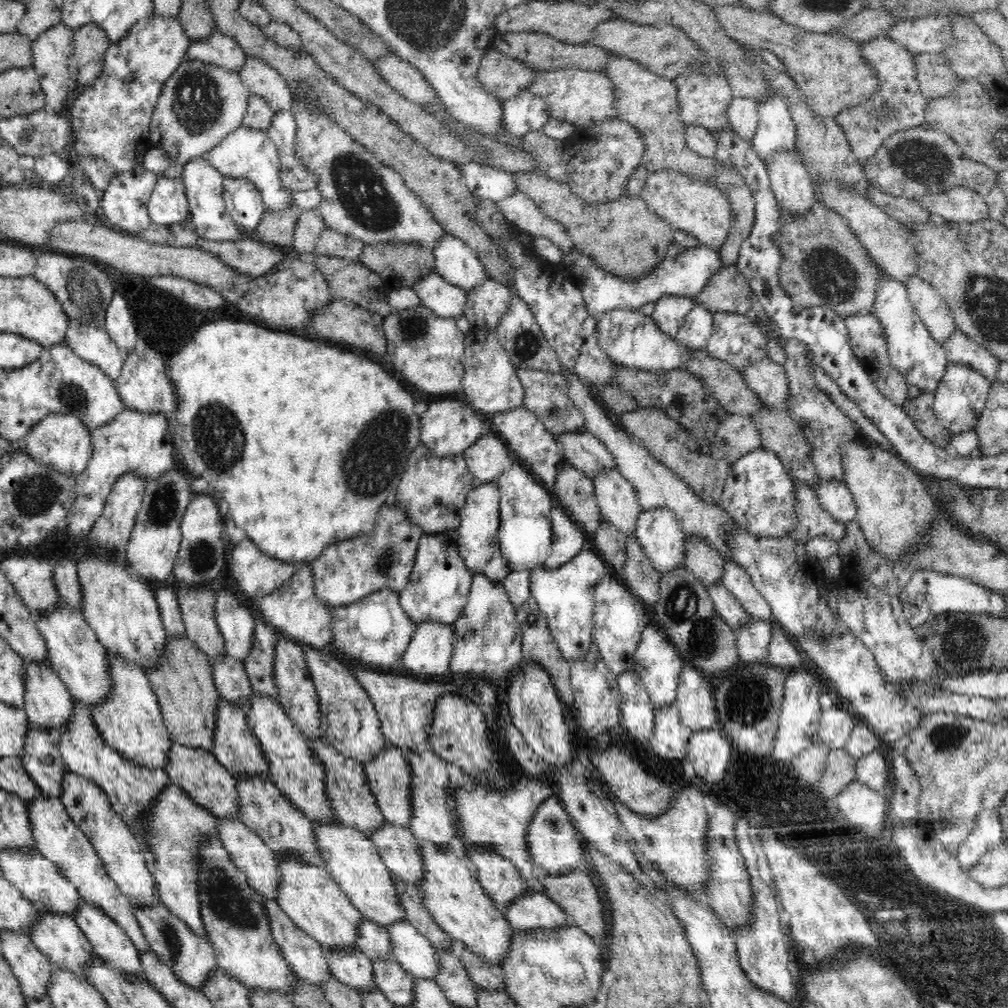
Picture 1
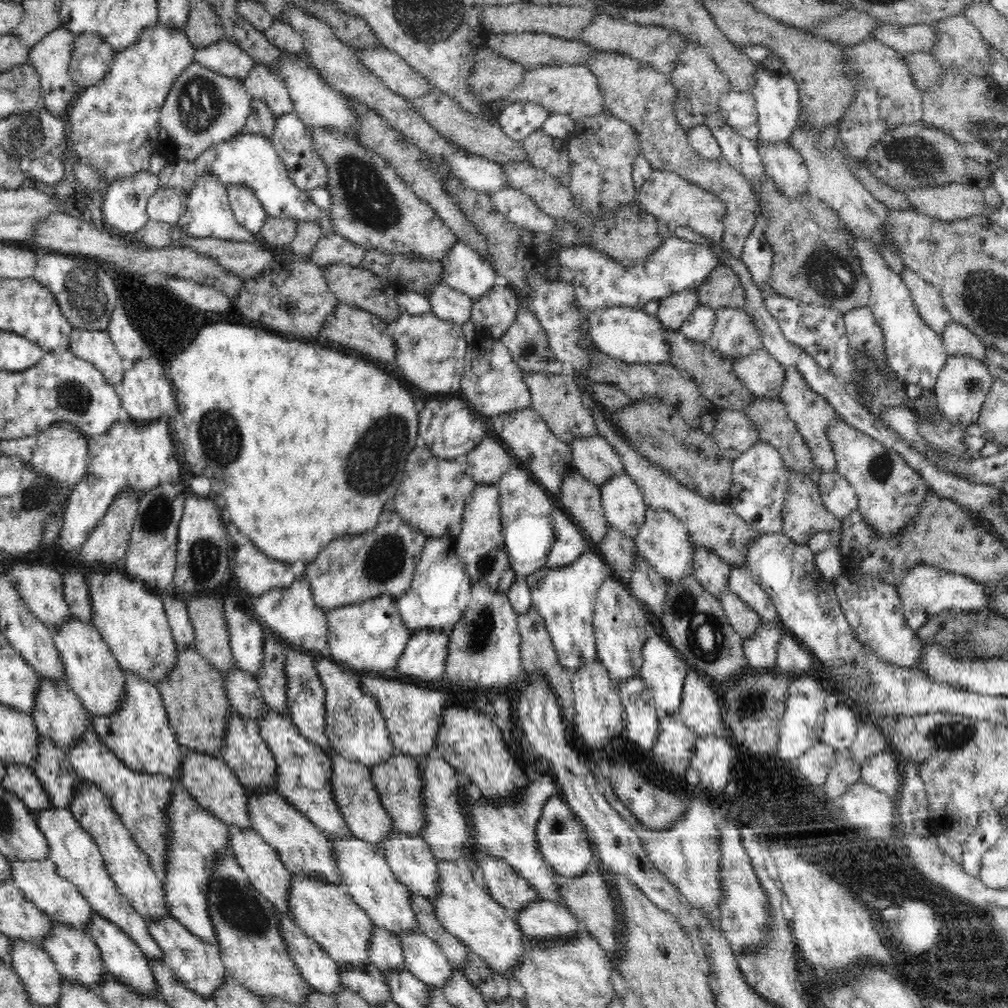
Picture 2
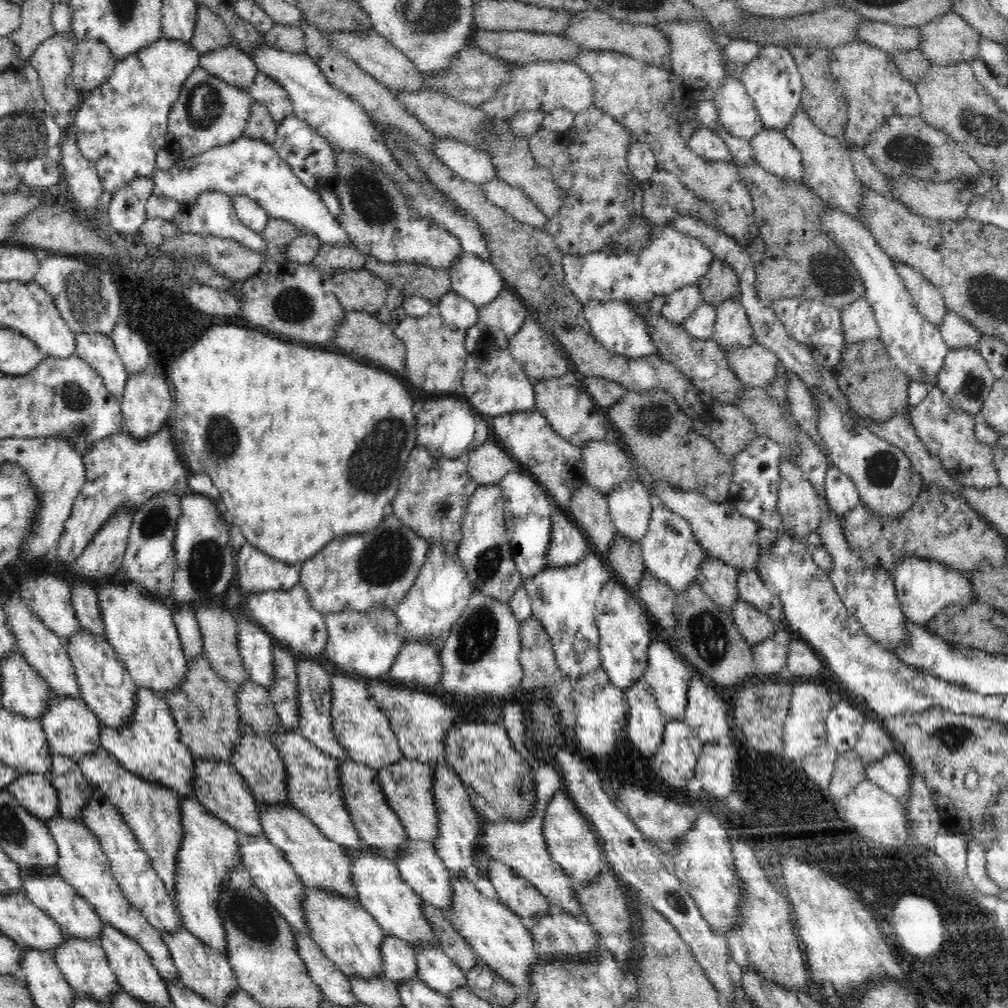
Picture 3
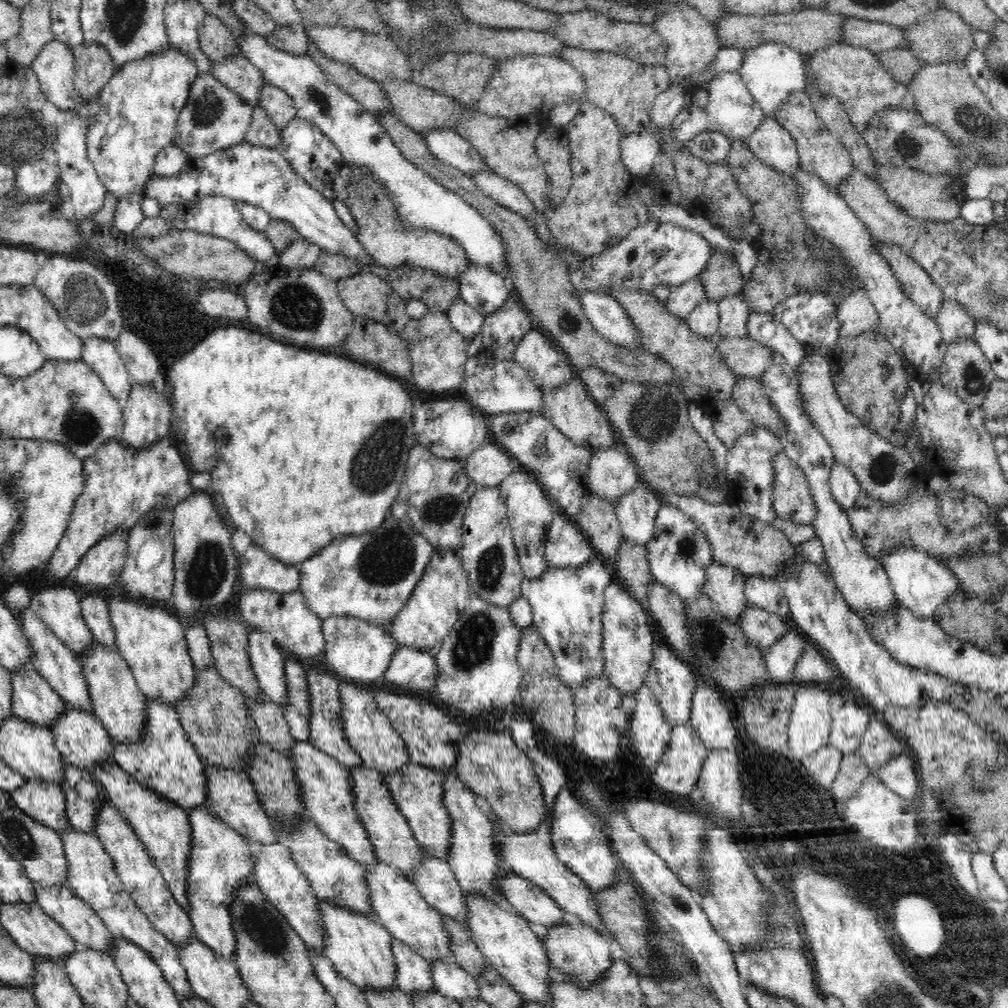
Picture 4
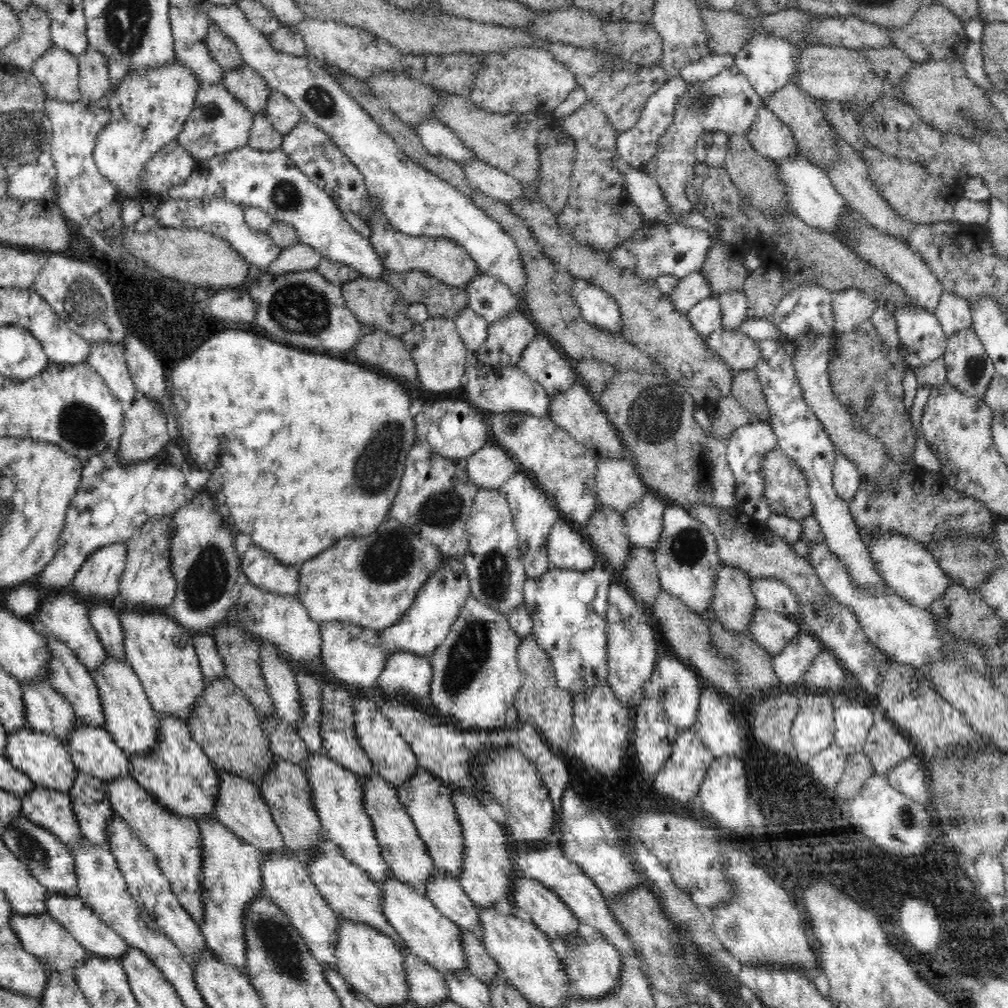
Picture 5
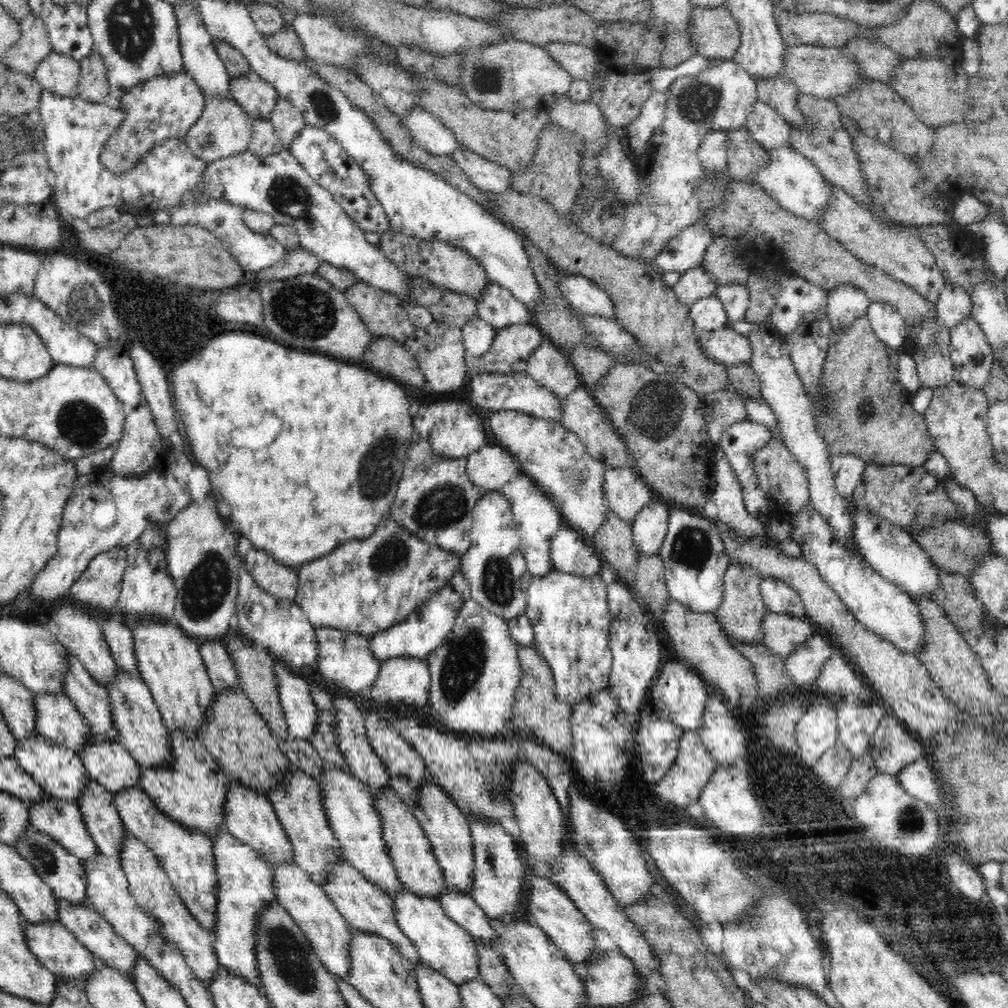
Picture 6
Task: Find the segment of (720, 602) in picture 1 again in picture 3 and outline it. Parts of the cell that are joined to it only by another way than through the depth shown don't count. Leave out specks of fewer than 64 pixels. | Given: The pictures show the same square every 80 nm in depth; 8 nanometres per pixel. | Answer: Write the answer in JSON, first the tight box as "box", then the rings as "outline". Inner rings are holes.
{"box":[730,599,783,645],"outline":[[[742,599],[732,605],[730,613],[734,624],[750,645],[766,640],[768,635],[778,630],[778,626],[783,626],[782,623],[774,623],[765,612],[760,612]]]}

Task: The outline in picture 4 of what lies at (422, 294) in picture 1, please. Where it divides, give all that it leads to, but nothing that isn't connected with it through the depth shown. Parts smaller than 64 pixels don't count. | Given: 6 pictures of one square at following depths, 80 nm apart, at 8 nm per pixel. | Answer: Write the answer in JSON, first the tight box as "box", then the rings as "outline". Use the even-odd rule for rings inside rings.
{"box":[445,299,485,343],"outline":[[[463,299],[454,300],[445,314],[450,319],[452,327],[463,336],[466,343],[471,342],[475,334],[482,333],[485,316]]]}

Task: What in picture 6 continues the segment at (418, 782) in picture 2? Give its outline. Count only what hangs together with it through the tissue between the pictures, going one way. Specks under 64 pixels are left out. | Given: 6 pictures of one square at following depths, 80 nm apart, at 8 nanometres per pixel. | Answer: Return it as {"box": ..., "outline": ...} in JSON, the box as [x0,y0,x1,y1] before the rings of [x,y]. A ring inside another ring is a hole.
{"box":[411,777,474,893],"outline":[[[430,777],[422,784],[420,796],[416,798],[418,807],[411,812],[420,823],[424,835],[430,841],[434,855],[443,871],[445,884],[452,887],[454,891],[468,893],[472,886],[474,862],[474,842],[472,841],[472,831],[465,814],[455,804],[455,801]]]}

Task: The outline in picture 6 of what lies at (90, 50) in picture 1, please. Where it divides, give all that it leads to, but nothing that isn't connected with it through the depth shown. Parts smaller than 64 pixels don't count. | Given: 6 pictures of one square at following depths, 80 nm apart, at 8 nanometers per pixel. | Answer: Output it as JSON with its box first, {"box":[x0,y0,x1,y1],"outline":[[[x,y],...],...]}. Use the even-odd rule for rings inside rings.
{"box":[77,51,110,103],"outline":[[[96,51],[79,60],[81,66],[77,96],[98,103],[109,96],[110,84],[106,74],[106,63]]]}

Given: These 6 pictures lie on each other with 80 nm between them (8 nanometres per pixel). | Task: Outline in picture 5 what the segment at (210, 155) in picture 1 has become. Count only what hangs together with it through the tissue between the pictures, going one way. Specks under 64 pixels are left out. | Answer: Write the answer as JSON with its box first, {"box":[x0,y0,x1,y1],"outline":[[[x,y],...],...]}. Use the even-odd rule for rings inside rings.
{"box":[161,144,388,281],"outline":[[[246,144],[236,150],[216,155],[204,161],[198,161],[197,167],[189,179],[183,184],[174,185],[162,196],[161,200],[167,203],[168,200],[178,199],[201,199],[202,197],[223,198],[232,201],[242,207],[252,207],[262,209],[269,214],[276,222],[288,223],[297,230],[298,240],[320,253],[323,258],[342,263],[356,269],[361,276],[366,276],[372,280],[384,281],[383,274],[388,270],[381,258],[372,248],[369,239],[366,239],[356,232],[349,225],[349,222],[341,213],[341,208],[334,202],[333,197],[324,192],[317,184],[314,184],[296,165],[288,158],[288,155],[279,148],[273,151],[259,151]]]}

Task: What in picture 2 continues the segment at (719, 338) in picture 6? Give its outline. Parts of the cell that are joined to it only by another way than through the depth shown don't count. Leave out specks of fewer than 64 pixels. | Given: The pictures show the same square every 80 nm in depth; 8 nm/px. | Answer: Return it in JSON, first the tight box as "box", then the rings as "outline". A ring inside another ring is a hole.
{"box":[733,348,785,400],"outline":[[[764,348],[747,358],[734,361],[733,371],[756,398],[781,400],[785,367]]]}

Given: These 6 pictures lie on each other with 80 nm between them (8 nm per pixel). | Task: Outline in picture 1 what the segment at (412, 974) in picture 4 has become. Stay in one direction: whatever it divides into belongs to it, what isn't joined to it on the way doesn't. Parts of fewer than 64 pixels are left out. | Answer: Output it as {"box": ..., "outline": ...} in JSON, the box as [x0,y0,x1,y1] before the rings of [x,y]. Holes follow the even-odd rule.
{"box":[357,917,394,959],"outline":[[[364,917],[357,928],[357,948],[372,959],[394,959],[386,927]]]}

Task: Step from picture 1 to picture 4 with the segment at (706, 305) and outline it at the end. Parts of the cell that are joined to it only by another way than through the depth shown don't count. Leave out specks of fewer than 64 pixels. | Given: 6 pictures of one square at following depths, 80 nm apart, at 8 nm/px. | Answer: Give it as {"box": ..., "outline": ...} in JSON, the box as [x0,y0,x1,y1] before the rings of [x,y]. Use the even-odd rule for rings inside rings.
{"box":[700,250,745,303],"outline":[[[713,250],[700,278],[708,300],[718,303],[728,296],[740,295],[745,285],[735,258],[717,250]]]}

